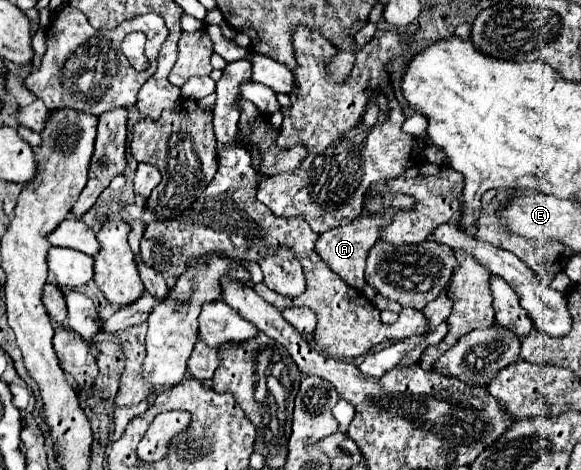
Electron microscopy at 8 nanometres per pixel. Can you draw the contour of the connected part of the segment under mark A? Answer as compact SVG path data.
M380 179L376 183L372 183L364 195L364 205L368 203L370 197L382 197L384 201L384 207L378 211L378 213L370 213L364 211L346 227L336 227L336 229L330 229L326 233L322 233L316 241L316 251L320 253L320 257L324 257L324 261L340 275L340 279L344 283L348 283L350 287L354 287L356 291L362 291L364 289L364 265L366 265L366 253L368 249L380 239L380 233L392 223L394 215L398 211L412 211L414 205L416 205L416 199L410 197L410 195L404 195L404 193L392 193L392 189L386 187L386 179Z

